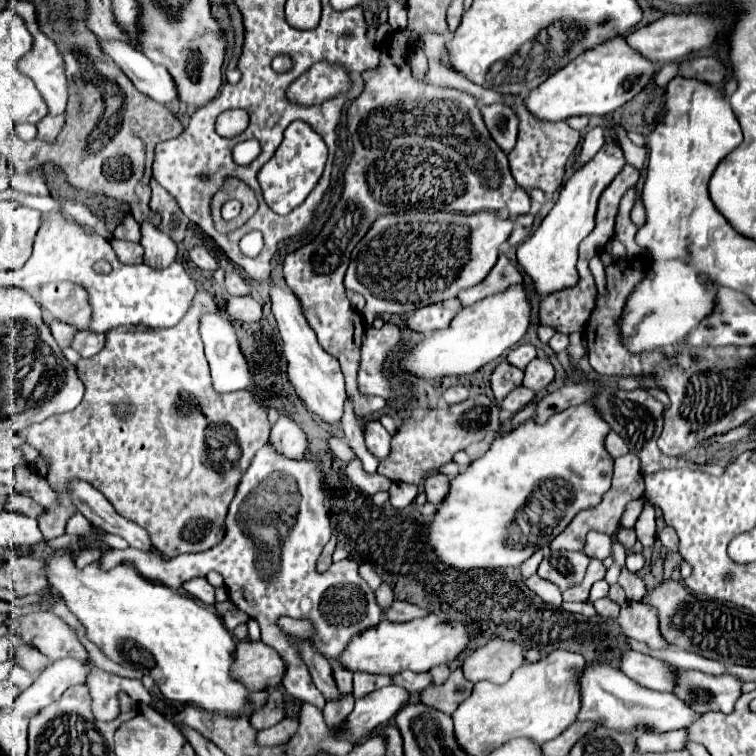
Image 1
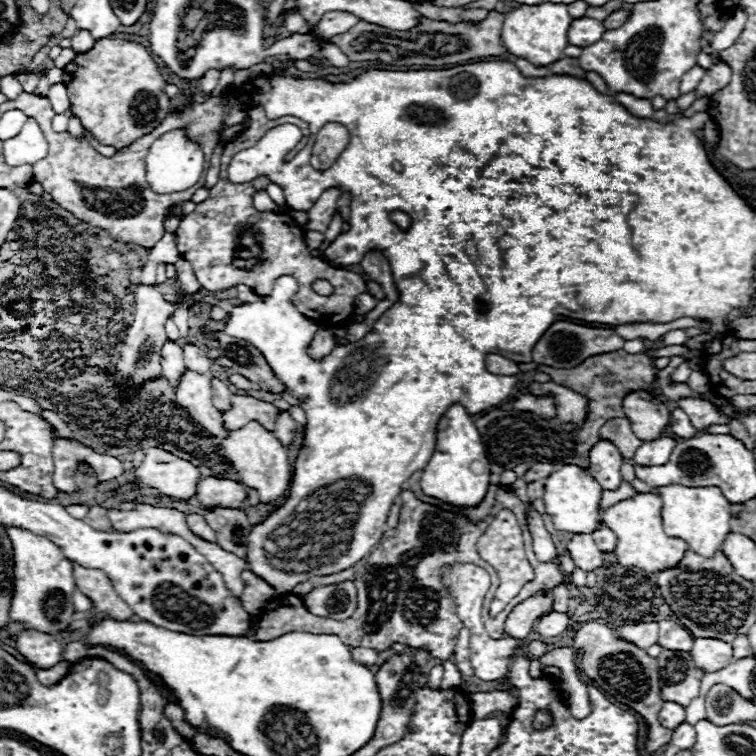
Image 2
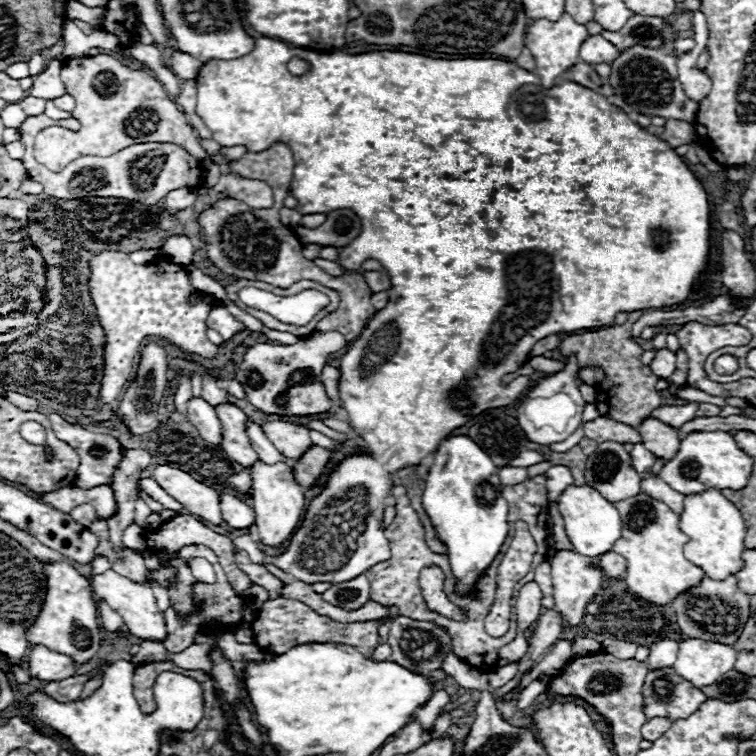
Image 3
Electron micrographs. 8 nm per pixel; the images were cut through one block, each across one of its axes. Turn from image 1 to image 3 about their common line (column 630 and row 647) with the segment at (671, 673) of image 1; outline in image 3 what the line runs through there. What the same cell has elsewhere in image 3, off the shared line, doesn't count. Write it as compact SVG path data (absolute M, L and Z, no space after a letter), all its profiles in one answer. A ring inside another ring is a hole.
M662 638L660 642L650 646L648 664L650 664L650 668L672 666L676 662L676 656L678 656L678 642L672 638Z

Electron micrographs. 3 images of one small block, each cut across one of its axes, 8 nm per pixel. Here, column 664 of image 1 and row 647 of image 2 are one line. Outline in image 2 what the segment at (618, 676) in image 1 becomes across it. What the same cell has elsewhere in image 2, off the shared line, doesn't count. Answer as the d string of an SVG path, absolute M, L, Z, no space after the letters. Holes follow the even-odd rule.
M694 638L692 658L706 672L716 672L732 662L732 646L716 638Z

